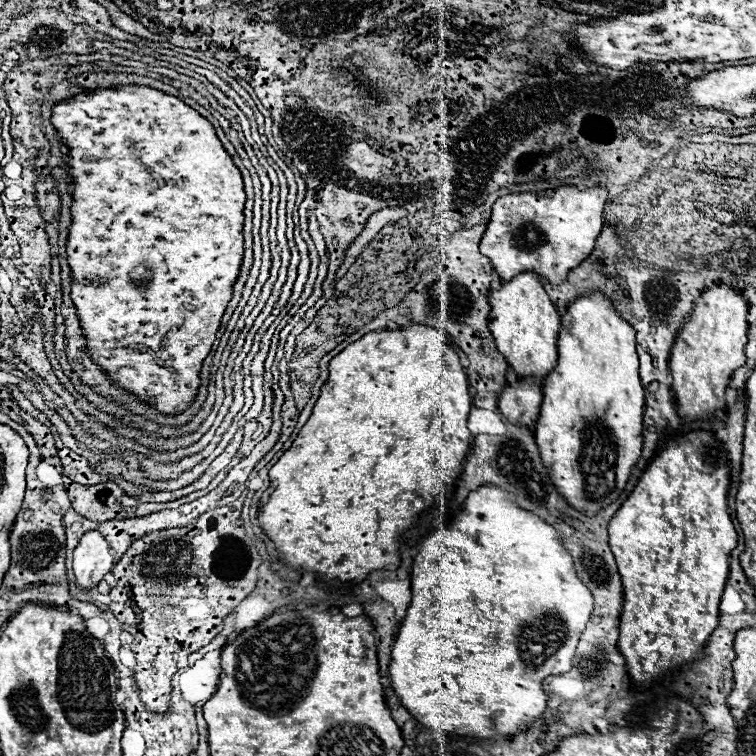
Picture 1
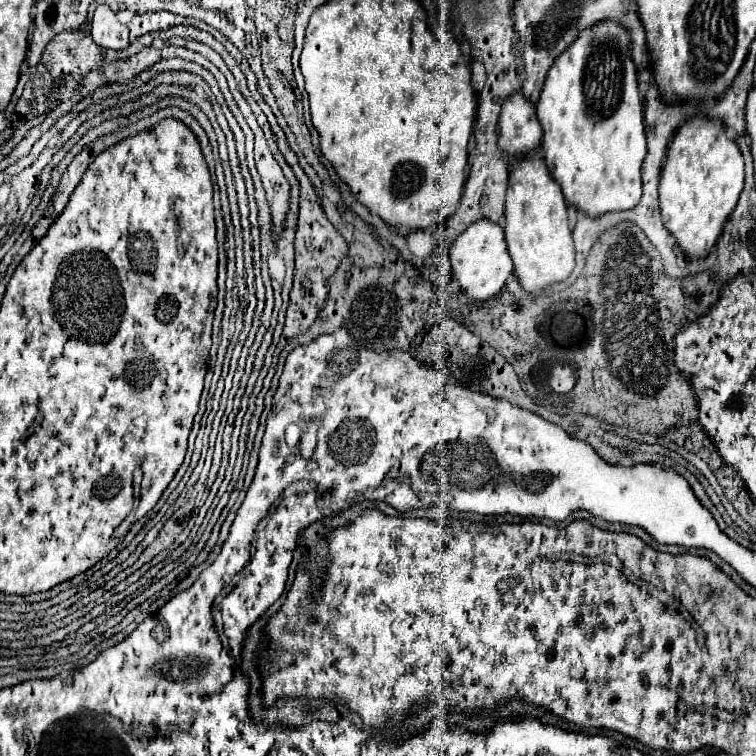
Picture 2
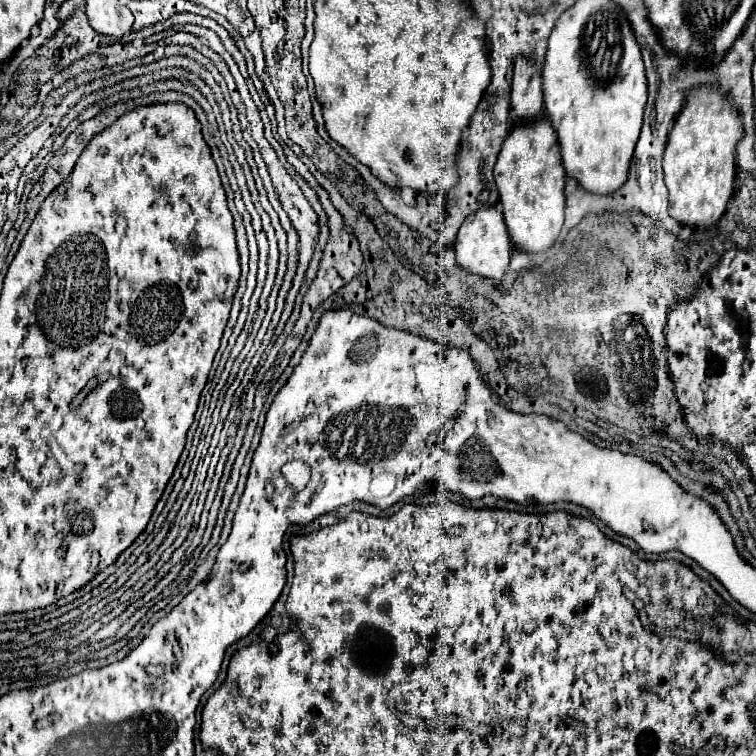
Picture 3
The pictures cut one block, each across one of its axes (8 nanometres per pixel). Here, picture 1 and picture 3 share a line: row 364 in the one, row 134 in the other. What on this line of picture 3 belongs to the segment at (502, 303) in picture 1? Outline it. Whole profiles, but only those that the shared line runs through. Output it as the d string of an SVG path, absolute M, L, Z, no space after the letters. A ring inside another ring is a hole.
M544 116L534 124L518 124L508 134L494 166L494 178L500 192L500 208L514 248L520 248L526 254L550 250L564 224L566 172L560 160L558 138Z

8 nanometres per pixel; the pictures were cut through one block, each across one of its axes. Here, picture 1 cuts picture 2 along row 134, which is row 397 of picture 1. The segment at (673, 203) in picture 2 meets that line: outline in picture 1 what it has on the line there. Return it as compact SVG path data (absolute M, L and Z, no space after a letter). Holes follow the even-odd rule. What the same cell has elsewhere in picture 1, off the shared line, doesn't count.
M716 284L702 292L702 296L696 300L688 322L672 346L668 364L672 374L672 392L682 422L710 418L716 410L726 408L726 388L730 384L730 374L740 368L742 362L746 362L746 316L748 304L744 302L742 294L738 294L728 284Z

